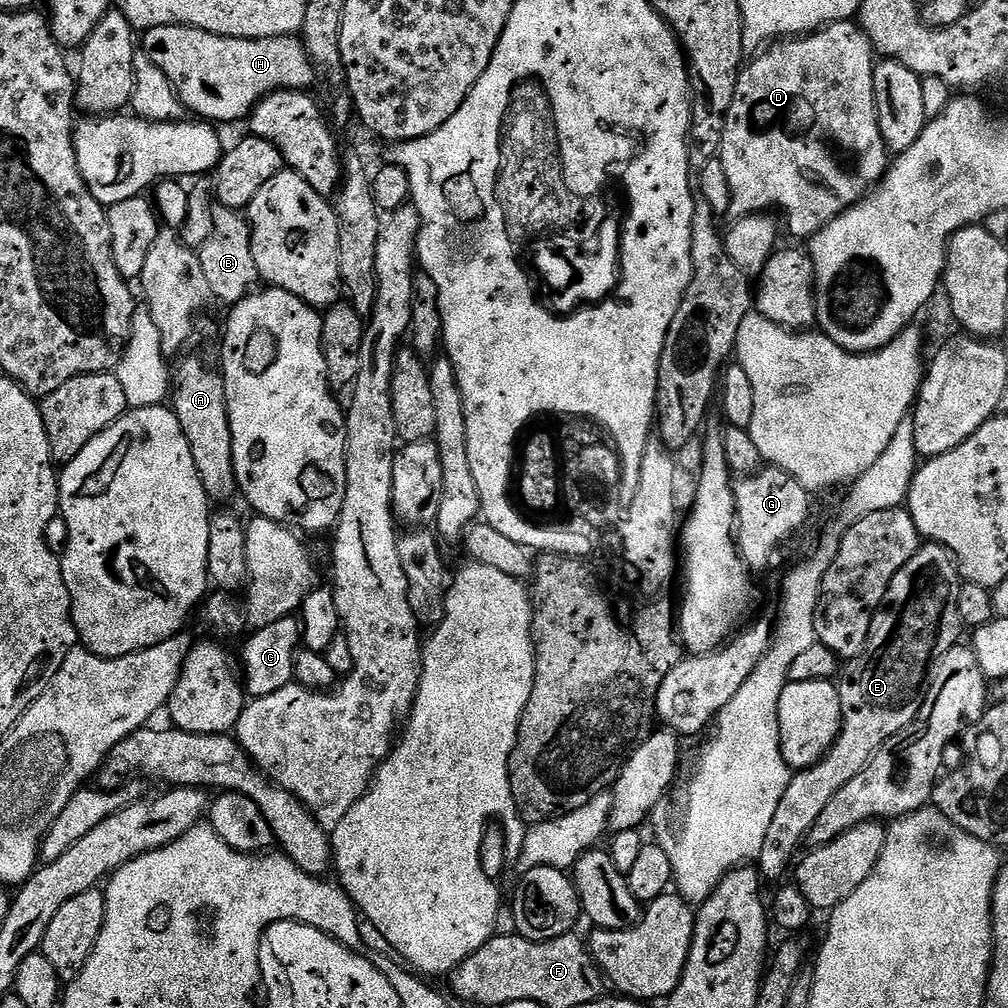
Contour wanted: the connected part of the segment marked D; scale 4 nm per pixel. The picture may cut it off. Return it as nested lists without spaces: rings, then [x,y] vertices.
[[[838,20],[821,28],[819,32],[784,38],[771,46],[765,47],[764,52],[752,65],[740,73],[740,81],[736,83],[736,97],[726,118],[726,126],[722,134],[722,146],[718,158],[722,162],[722,170],[726,170],[726,178],[732,187],[733,217],[750,216],[763,213],[765,210],[781,208],[788,219],[788,228],[796,236],[811,238],[817,236],[831,220],[838,218],[847,208],[852,208],[859,200],[863,200],[869,192],[873,191],[883,181],[890,167],[890,149],[888,141],[884,139],[884,131],[880,129],[880,111],[876,108],[876,64],[872,39],[865,34],[859,23],[852,20]]]

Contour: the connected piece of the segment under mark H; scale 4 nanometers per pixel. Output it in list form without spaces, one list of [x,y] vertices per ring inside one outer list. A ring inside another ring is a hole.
[[[167,24],[149,28],[142,36],[142,52],[166,74],[172,87],[180,95],[181,103],[190,111],[198,112],[205,121],[240,120],[251,117],[257,104],[281,90],[308,90],[318,80],[318,72],[308,55],[303,39],[296,36],[279,36],[261,40],[243,40],[210,34],[206,30],[187,28],[181,24]]]

